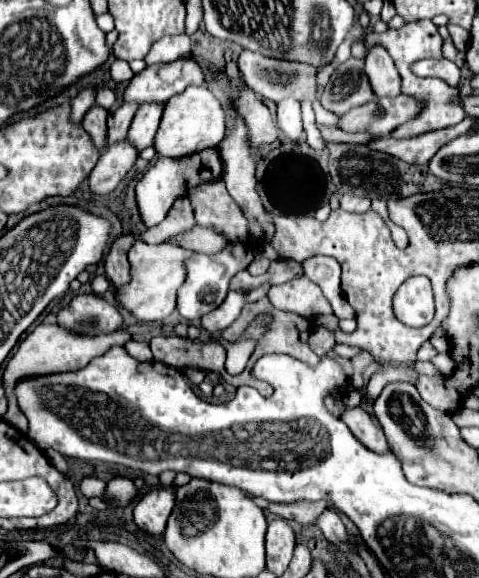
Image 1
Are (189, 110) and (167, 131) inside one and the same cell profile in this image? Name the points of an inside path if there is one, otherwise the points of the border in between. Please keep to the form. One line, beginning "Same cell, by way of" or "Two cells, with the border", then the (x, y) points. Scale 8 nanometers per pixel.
Same cell, by way of (190, 115)

